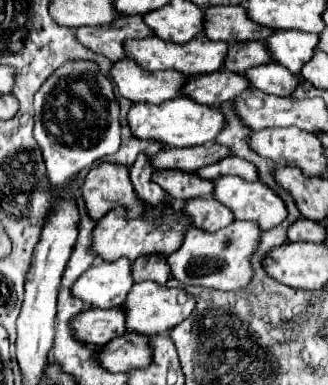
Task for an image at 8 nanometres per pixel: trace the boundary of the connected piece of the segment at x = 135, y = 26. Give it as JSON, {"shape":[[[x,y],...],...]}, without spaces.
{"shape":[[[120,16],[110,26],[102,26],[102,28],[82,26],[76,30],[76,36],[90,50],[104,54],[112,62],[118,62],[126,58],[126,50],[124,50],[126,40],[148,38],[154,36],[154,32],[152,28],[146,26],[142,16]]]}

